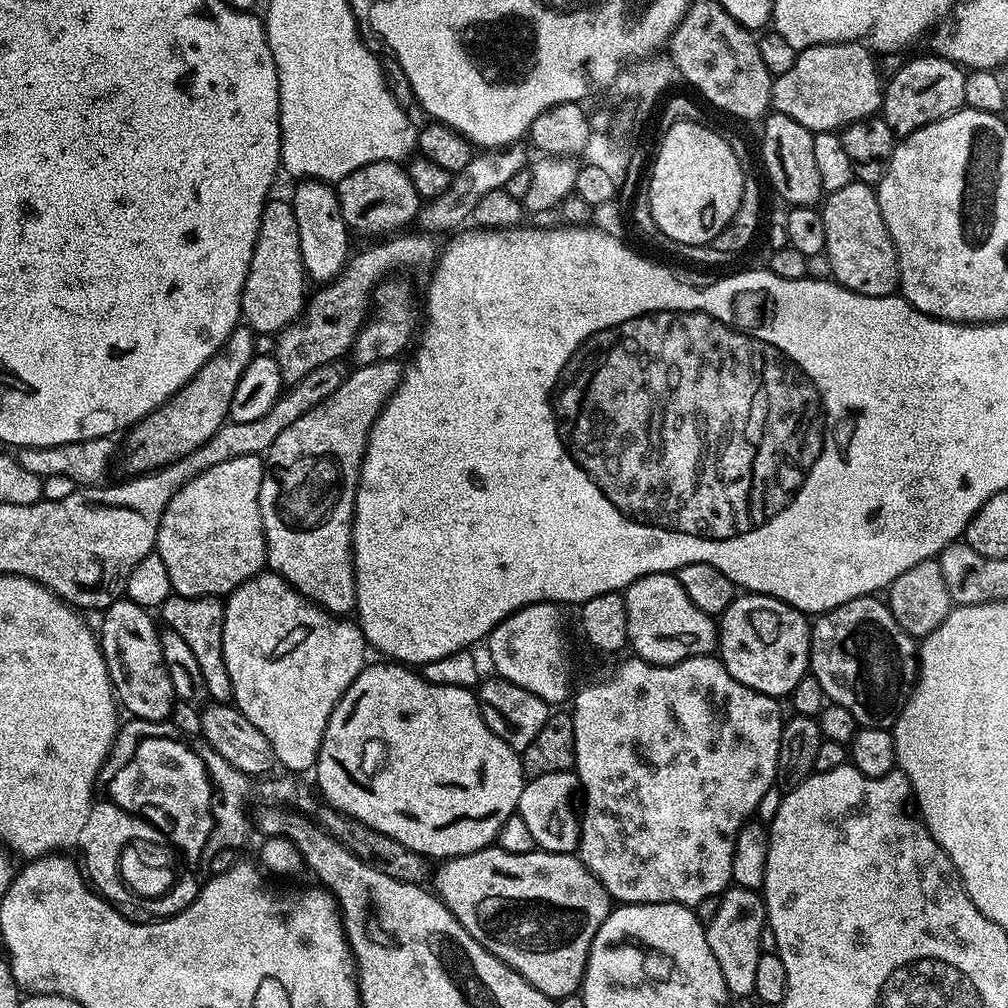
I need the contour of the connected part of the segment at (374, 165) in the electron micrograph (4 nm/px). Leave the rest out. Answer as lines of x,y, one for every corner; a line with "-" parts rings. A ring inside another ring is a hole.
395,160
370,162
342,178
335,185
336,197
342,206
342,218
353,233
361,232
368,238
384,238
399,233
417,219
422,207
420,195
410,182
407,167

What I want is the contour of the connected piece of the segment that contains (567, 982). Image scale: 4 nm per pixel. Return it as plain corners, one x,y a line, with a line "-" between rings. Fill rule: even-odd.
489,846
471,852
465,856
450,856
443,861
444,864
436,872
436,888
435,895
443,904
448,907
454,914
454,918
462,927
470,933
470,935
484,947
490,954
494,954
502,963
514,969
518,974
522,974
522,978
526,978
526,982
530,982
530,986
534,986
542,994
546,994
551,1000
558,1001
567,996
577,995
581,991
584,983
584,968
588,965
588,955
590,954
590,946
594,942
594,938
598,934
598,930
602,926
602,922
606,922
609,912
614,907
614,901
608,895
608,891
602,886
602,882
592,873
586,865
580,861
579,855
569,854
567,852
527,852
526,854
510,854
506,850
502,850
499,846

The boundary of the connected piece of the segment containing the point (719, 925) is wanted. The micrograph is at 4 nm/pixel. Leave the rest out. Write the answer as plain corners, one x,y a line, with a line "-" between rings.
732,886
719,897
718,903
720,905
717,906
716,913
712,916
712,921
707,921
706,924
710,950
718,962
718,967
722,969
722,978
728,987
729,997
748,998
754,993
754,982
758,971
758,958
761,953
762,930
768,923
768,912
764,909
764,897
757,889

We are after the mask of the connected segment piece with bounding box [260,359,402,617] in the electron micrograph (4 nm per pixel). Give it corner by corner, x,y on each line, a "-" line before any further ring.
399,359
379,360
373,364
359,365
355,369
357,372
349,371
344,377
342,386
338,386
338,390
334,390
334,394
330,394
330,398
326,398
318,406
306,410
306,414
302,414
302,418
298,418
298,422
286,426
286,430
282,430
282,434
278,434
278,438
274,438
274,442
268,447
266,453
266,467
260,491
260,513
262,514
264,537
268,543
267,567
277,576
282,577
295,592
299,592
301,596
305,596
307,600
311,600
312,603
334,616
343,617
356,607
356,571
352,565
352,519
356,514
356,491
359,488
360,467
364,462
364,452
368,449
368,435
372,432
378,414
384,408
384,403
400,385
402,377
402,364
400,366
400,363

